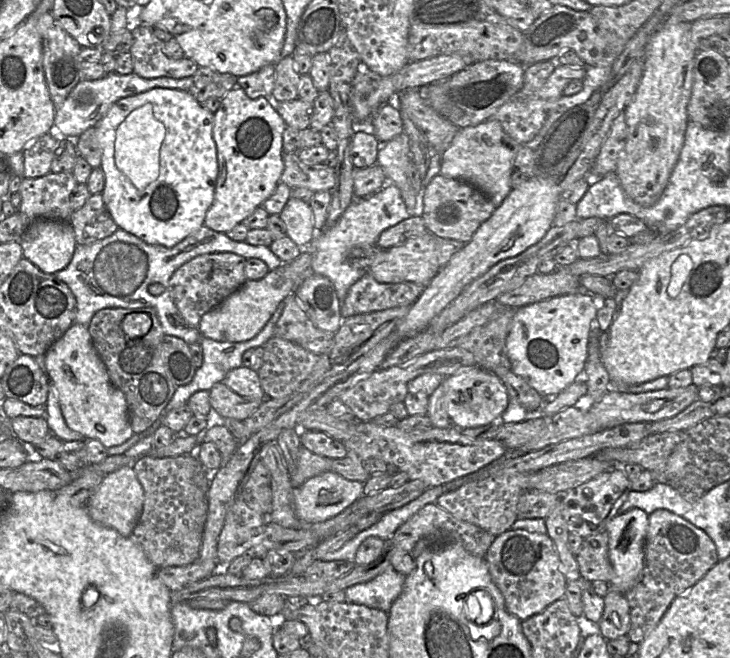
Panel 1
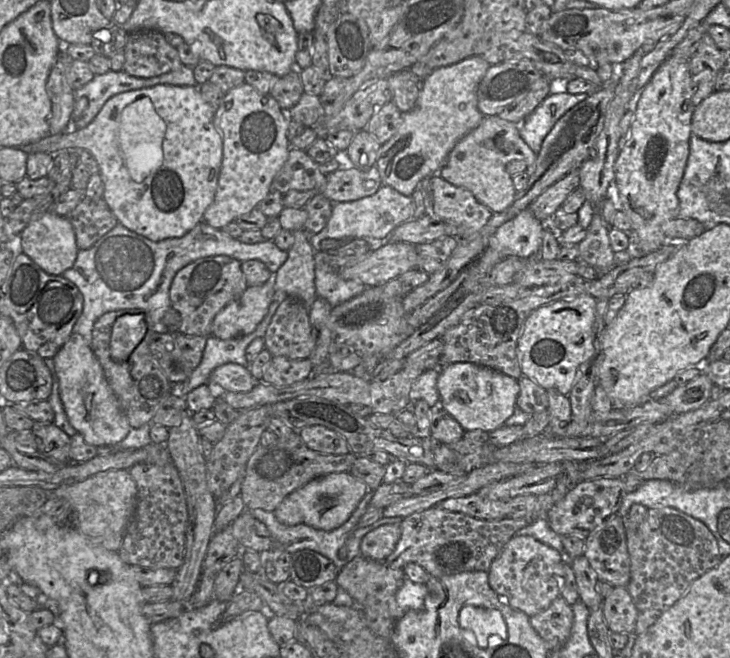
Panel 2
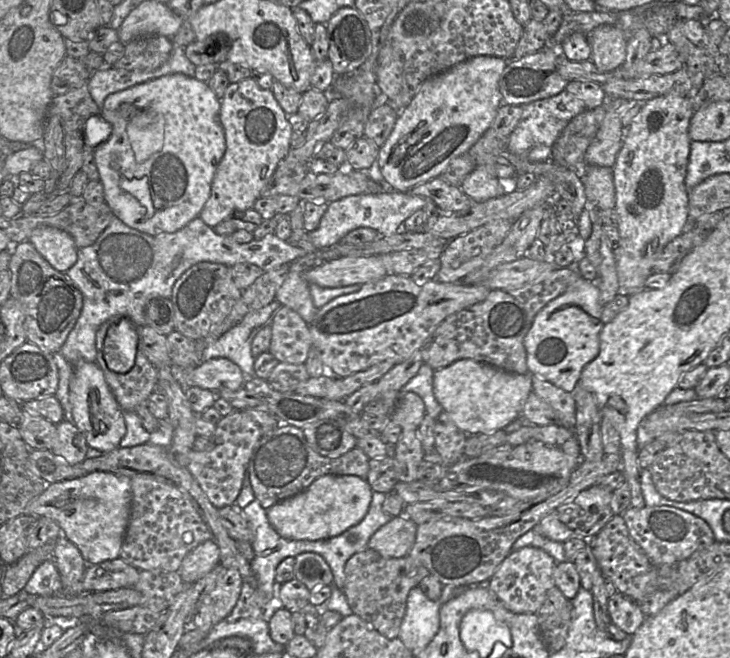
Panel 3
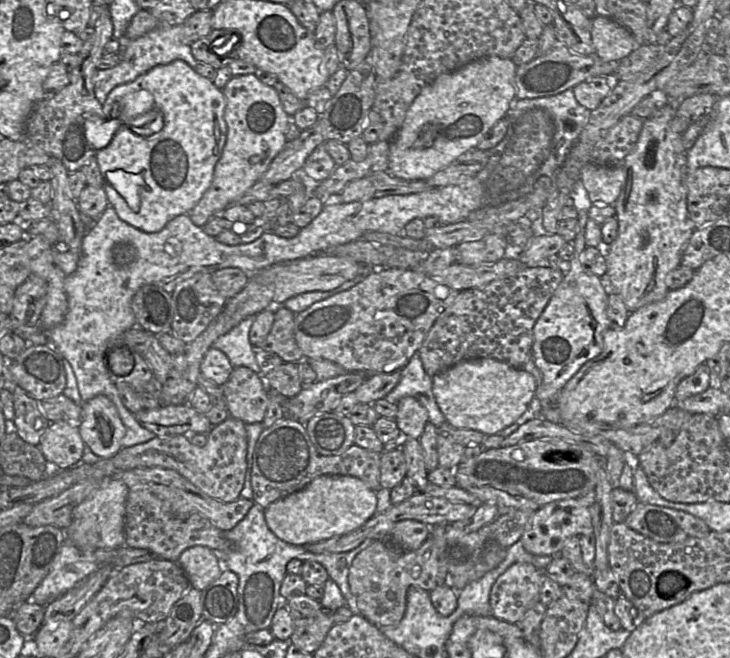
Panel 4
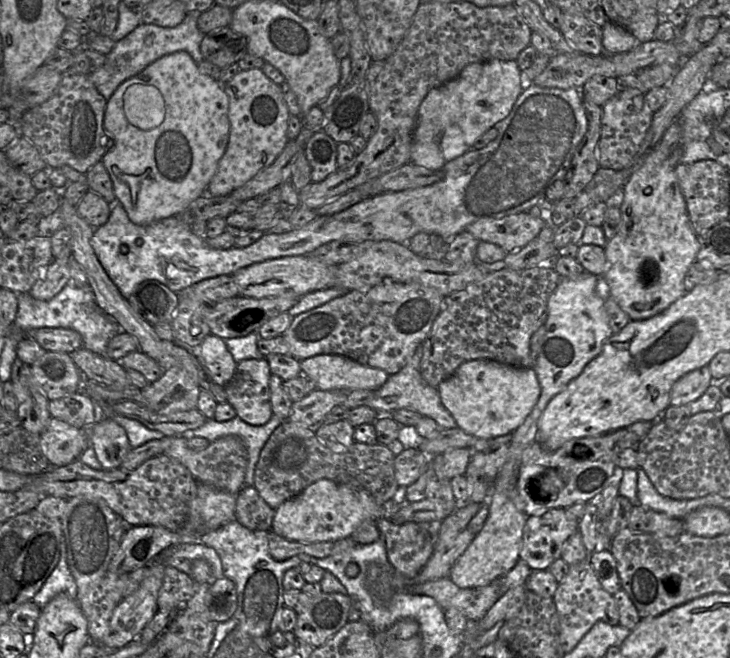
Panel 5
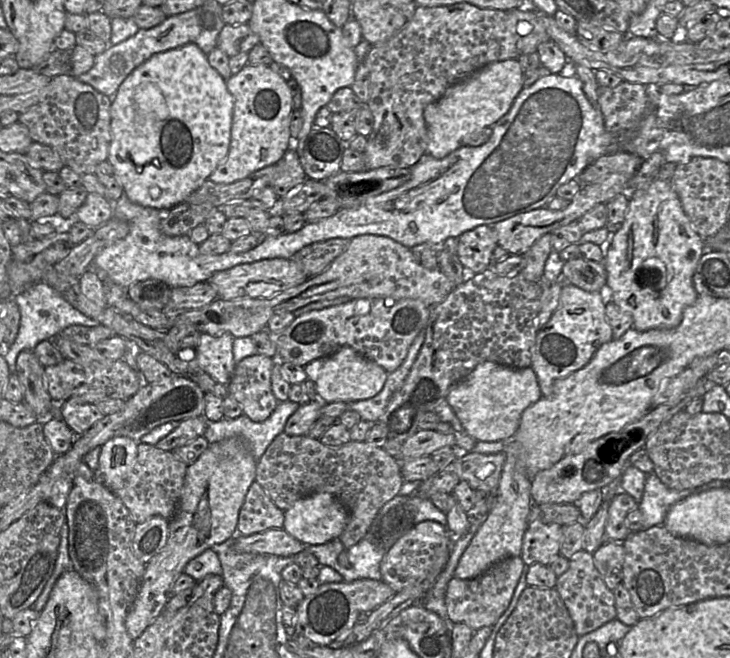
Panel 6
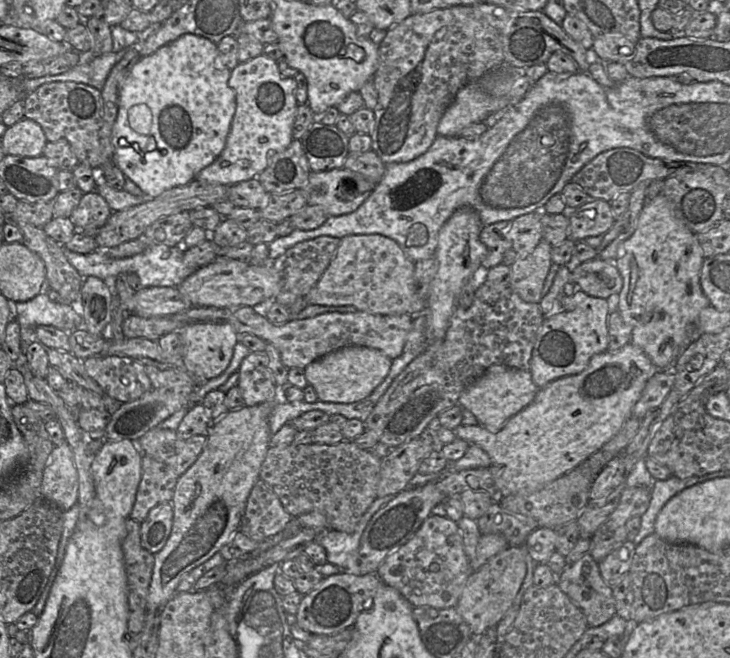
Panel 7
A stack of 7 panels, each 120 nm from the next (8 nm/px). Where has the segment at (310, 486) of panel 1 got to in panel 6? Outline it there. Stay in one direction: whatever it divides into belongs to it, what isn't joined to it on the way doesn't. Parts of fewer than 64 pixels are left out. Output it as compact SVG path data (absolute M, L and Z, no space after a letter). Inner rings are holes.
M322 492L303 497L284 511L283 529L307 546L339 538L348 522L348 512L332 494Z

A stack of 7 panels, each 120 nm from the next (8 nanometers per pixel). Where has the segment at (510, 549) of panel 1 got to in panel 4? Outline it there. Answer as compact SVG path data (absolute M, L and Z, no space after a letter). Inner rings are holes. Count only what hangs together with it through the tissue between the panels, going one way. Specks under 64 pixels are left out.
M517 562L502 573L490 592L492 615L517 624L540 600L540 589L546 572L530 563Z

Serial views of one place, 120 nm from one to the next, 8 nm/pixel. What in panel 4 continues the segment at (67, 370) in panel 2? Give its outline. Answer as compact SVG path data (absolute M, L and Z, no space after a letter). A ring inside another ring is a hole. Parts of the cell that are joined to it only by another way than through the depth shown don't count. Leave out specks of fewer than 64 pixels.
M98 395L81 403L82 415L78 422L84 443L100 458L111 458L122 449L126 428L114 403L106 396Z

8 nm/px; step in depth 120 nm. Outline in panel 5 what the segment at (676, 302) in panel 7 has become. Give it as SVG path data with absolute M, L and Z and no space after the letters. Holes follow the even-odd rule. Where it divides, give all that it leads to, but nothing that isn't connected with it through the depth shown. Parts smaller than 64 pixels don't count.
M656 145L643 164L630 176L623 187L624 198L620 205L622 218L618 232L605 247L607 268L602 277L608 286L608 296L618 303L631 320L651 318L687 293L684 278L691 264L696 261L700 249L675 167L669 165L668 158Z

